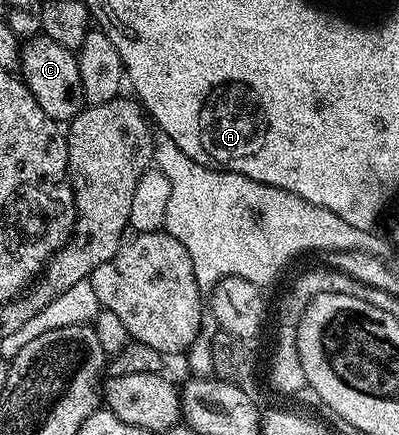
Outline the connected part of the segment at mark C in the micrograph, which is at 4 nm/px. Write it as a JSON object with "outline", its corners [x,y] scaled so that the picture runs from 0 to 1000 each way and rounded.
{"outline":[[[85,85],[48,117],[48,172],[98,232],[108,260],[145,283],[170,285],[216,244],[211,200],[203,193],[195,129],[175,110],[110,85]]]}

